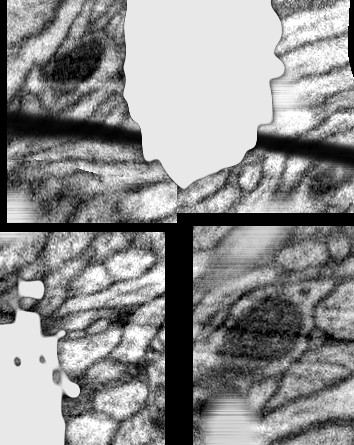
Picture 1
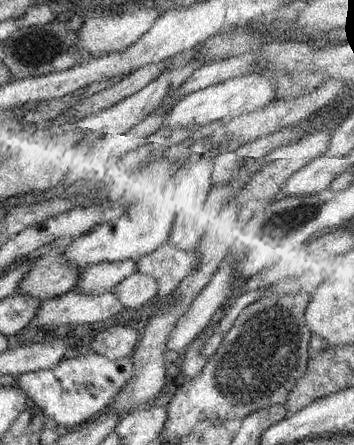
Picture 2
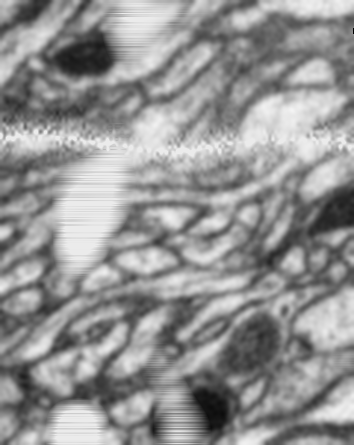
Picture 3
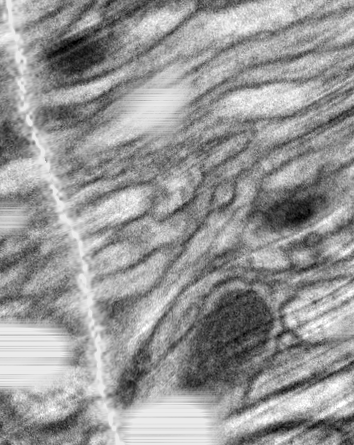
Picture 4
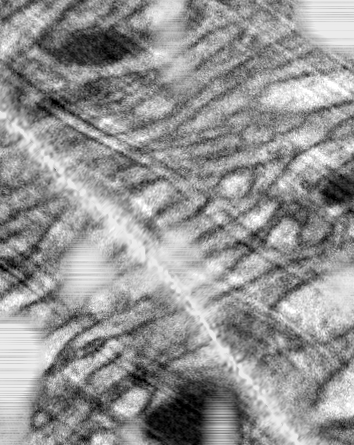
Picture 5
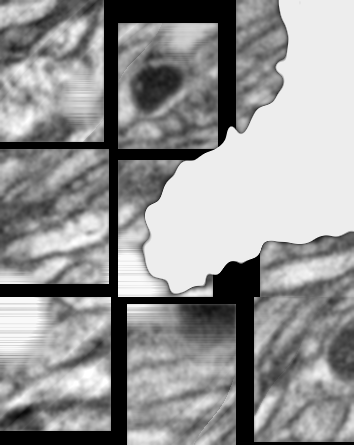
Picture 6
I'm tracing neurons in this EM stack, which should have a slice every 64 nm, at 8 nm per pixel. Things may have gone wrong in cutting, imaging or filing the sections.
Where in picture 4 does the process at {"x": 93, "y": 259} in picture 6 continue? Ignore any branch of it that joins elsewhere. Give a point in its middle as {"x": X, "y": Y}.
{"x": 155, "y": 235}

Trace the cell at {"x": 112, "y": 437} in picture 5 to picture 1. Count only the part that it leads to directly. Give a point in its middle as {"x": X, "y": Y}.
{"x": 88, "y": 435}

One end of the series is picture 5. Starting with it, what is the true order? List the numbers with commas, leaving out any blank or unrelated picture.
5, 3, 1, 4, 2, 6

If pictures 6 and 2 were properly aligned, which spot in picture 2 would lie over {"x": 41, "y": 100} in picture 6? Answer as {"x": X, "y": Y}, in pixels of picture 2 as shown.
{"x": 96, "y": 392}

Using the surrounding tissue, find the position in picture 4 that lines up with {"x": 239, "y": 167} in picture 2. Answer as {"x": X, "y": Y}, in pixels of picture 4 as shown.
{"x": 232, "y": 157}

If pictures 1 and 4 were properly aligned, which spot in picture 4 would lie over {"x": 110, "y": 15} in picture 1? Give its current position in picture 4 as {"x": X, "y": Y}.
{"x": 130, "y": 13}

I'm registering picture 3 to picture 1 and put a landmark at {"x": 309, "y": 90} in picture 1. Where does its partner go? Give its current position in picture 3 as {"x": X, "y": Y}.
{"x": 317, "y": 72}

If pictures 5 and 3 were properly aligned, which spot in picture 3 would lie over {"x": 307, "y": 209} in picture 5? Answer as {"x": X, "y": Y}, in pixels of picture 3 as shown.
{"x": 314, "y": 232}

